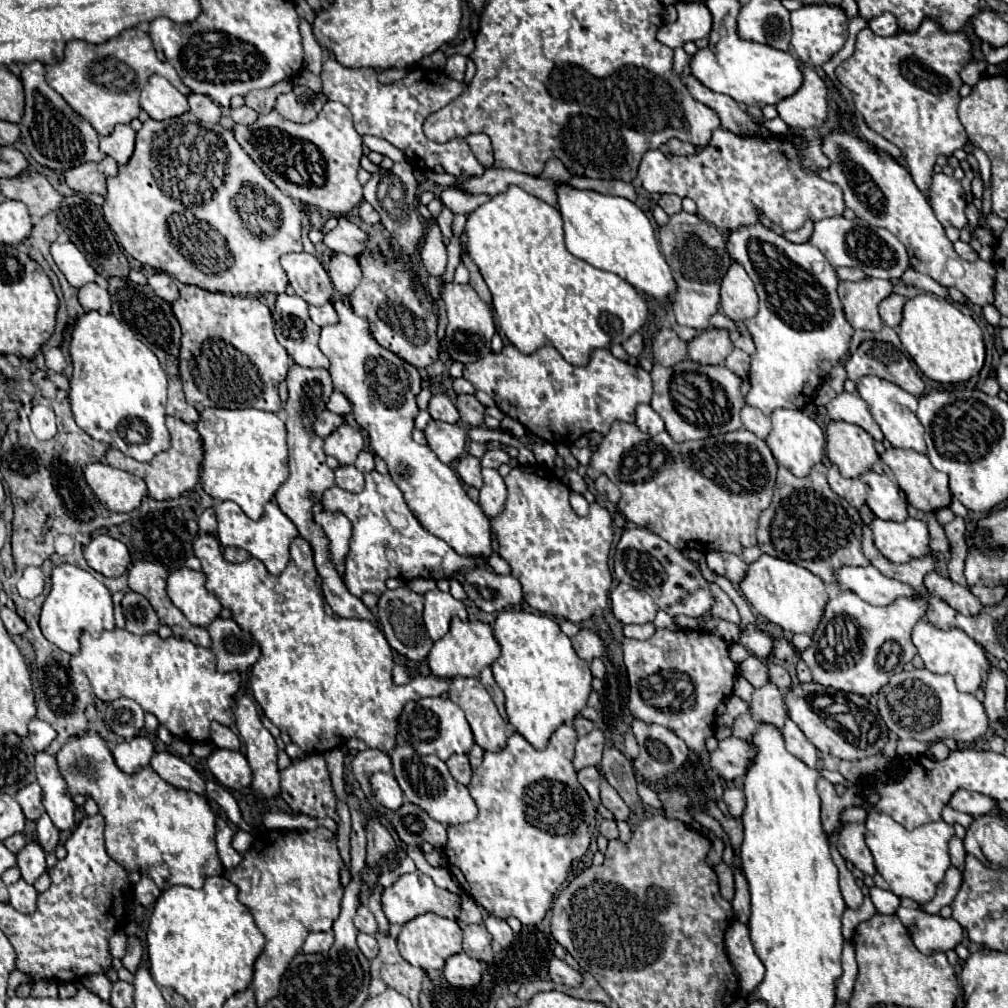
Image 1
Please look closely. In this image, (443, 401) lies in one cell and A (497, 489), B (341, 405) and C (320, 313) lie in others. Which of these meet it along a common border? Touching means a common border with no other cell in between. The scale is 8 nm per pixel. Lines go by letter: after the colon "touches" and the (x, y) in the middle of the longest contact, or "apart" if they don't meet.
A: apart
B: apart
C: apart

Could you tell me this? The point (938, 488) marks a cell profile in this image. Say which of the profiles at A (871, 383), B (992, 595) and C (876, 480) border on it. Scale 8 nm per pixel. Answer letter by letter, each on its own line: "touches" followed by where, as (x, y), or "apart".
A: touches (909, 448)
B: apart
C: touches (893, 481)

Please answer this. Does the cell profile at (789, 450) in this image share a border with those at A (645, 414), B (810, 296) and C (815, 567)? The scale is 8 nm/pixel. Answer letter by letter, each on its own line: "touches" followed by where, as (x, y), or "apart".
A: apart
B: touches (788, 408)
C: touches (796, 475)

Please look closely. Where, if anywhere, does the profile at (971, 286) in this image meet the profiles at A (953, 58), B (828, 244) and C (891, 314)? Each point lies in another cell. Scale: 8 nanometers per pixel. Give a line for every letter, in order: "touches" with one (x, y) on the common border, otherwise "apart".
A: touches (915, 184)
B: touches (891, 233)
C: apart

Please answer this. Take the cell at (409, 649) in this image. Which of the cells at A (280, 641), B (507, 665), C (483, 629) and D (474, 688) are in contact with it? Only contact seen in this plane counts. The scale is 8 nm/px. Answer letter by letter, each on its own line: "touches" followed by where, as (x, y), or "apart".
A: touches (386, 639)
B: apart
C: touches (429, 650)
D: apart

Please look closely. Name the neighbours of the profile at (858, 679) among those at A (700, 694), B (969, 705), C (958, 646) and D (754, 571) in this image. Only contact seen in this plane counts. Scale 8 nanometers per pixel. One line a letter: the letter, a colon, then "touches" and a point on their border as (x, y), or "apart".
A: apart
B: touches (888, 681)
C: touches (911, 638)
D: touches (823, 611)

